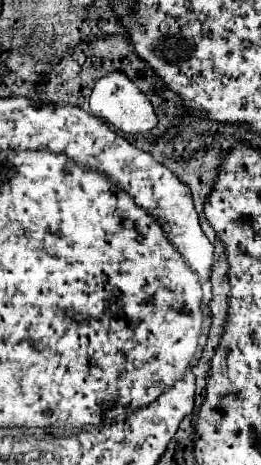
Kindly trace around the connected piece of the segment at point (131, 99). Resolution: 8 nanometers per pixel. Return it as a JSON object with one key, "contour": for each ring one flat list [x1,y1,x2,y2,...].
{"contour":[[107,73,105,77,101,77,95,83,89,101,91,101,91,113,93,115,105,119,107,123,111,123,113,127,117,127,125,133,143,133,143,131,149,131,157,125,157,117,155,117,151,101,123,73]]}

